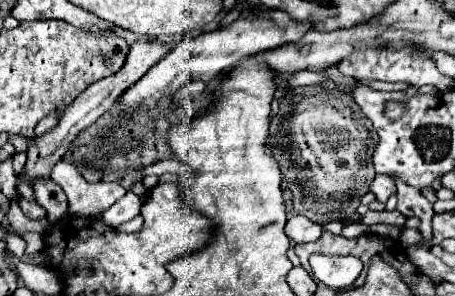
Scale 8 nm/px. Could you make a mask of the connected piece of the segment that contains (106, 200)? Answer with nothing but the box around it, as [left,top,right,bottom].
[51,160,127,216]

